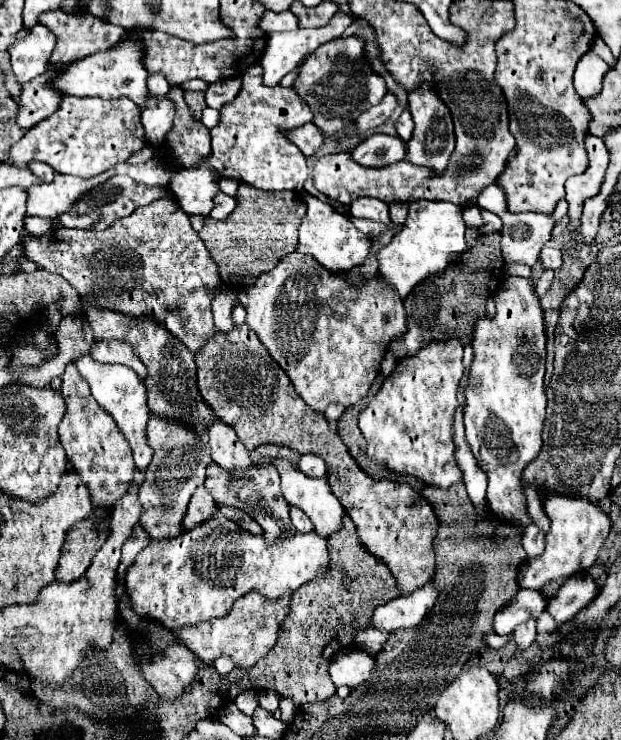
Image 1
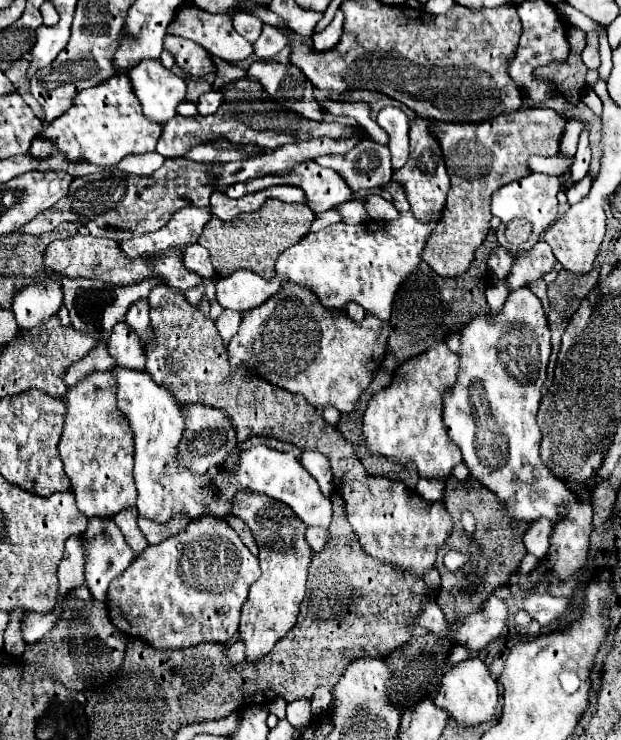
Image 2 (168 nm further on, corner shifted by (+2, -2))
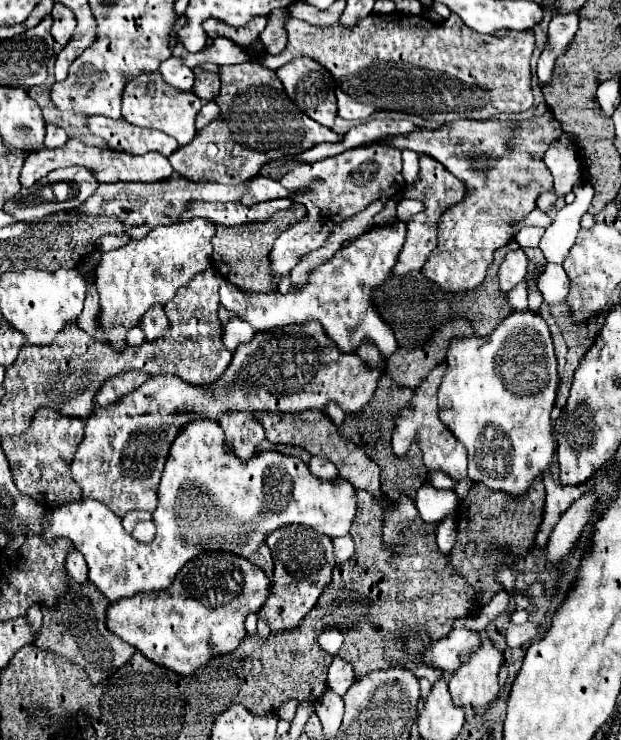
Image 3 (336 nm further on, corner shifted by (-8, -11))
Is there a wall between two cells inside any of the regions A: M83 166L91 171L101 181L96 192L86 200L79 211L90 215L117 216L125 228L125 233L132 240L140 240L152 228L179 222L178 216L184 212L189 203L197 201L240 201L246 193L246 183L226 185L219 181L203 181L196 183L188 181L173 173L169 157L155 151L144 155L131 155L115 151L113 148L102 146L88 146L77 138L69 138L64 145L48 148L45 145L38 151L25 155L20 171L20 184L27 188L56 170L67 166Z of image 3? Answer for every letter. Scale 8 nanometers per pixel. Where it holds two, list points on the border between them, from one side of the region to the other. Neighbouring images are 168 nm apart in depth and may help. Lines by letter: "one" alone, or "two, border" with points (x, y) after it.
A: two, border (173, 173), (168, 178), (154, 182), (115, 181), (101, 183)

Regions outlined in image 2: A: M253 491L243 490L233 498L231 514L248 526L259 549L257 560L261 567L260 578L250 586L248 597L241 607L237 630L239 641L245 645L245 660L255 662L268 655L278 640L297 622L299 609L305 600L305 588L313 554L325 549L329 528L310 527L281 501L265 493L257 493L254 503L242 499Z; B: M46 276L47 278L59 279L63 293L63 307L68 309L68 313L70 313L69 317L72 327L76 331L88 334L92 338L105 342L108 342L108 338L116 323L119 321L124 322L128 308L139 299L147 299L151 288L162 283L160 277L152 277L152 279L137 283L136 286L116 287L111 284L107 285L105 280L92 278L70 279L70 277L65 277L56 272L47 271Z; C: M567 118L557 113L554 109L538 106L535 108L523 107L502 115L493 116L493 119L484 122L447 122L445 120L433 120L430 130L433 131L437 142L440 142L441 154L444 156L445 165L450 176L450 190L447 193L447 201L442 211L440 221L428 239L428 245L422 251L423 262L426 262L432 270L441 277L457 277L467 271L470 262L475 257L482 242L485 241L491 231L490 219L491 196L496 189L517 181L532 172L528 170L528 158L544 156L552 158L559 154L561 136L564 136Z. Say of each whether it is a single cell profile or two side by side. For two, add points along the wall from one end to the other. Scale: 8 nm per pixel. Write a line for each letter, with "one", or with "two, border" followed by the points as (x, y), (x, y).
A: two, border (307, 526), (304, 537), (308, 546), (314, 552)
B: one
C: one

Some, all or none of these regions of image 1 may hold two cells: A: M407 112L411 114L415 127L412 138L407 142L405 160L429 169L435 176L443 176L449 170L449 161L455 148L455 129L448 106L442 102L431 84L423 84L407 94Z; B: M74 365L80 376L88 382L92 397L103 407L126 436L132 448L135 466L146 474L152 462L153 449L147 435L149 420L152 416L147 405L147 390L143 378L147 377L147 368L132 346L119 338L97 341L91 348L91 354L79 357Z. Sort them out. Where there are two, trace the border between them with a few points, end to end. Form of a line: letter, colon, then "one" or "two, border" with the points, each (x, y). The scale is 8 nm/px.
A: one
B: two, border (90, 355), (101, 362), (125, 364), (142, 378)

